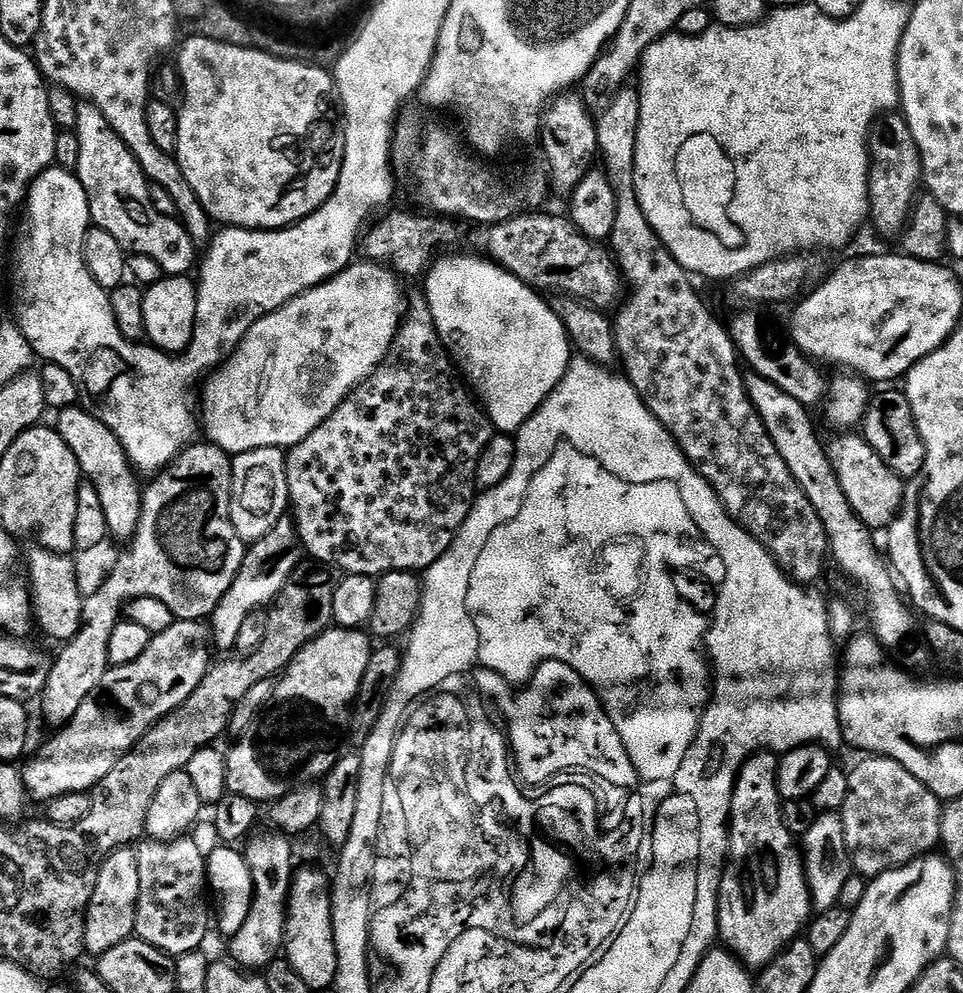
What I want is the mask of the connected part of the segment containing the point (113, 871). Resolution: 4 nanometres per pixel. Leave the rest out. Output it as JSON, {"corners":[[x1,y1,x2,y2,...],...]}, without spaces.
{"corners":[[135,847,116,848,100,867,98,882,90,898,88,915,84,917,84,951,92,958,114,950,122,942,133,939,136,931,136,907,139,900,139,854]]}

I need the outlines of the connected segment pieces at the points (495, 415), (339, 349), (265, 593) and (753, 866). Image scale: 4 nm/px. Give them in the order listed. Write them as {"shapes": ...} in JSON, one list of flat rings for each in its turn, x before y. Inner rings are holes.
{"shapes":[[[483,255,443,256,428,269,423,281,423,295,432,311,440,341,474,389,493,429,500,434,515,434,544,405,544,399,556,389,558,382,562,382,569,362,574,359,573,342,551,303,495,260]],[[353,262,337,276,330,277,317,288,309,288,301,296,295,296,289,304,283,304,278,310,263,316,260,326,266,328,268,322,268,350,260,344,260,354,268,352,268,360,264,360,264,366,270,372,266,394,256,394,256,398,248,402,248,410,242,414,222,414,222,440,215,444,229,454,259,448,291,450,310,434,314,434,314,430,318,430,318,426,322,426,322,422,326,422,326,418,330,418,330,414,338,410,340,403,359,384,375,374,392,351,392,344,406,315,404,288,399,279,401,277,391,267,383,264],[267,416,280,416,280,424,256,424,256,417,264,420]],[[290,516,280,519,269,534,249,545,245,551,238,576,210,617,213,641,217,649,231,651,235,647,238,633,242,630,242,623,249,617,250,613,275,603,282,589,293,581,295,577,293,574,305,556,304,546,295,526,295,519]],[[761,750,756,755,746,760,740,768,740,774,736,777,736,785,732,791,732,815,728,830,728,859,724,870,724,877,720,879,720,922,718,925,718,936,723,947,737,957,741,964,749,970,762,970,778,953,784,951,793,940,797,939,807,929,813,915,812,892,808,884,808,873,805,871,805,861,802,859,801,849,796,849,797,841,789,834,784,825,784,815,780,809,782,803,780,791,776,788,778,778,778,766,780,756,772,750]]]}

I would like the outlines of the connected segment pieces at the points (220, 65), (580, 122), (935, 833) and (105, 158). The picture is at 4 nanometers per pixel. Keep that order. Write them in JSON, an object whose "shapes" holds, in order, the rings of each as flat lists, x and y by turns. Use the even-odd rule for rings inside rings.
{"shapes":[[[195,34,189,37,178,48,184,105,178,108,178,146,174,153,186,182,201,202,214,202,211,217,217,225,283,230,299,224,332,197,344,161,337,129,335,132,324,117,324,95,333,91,333,73,297,60,283,60,258,48,223,44]],[[568,90,563,94,555,97,543,109,542,119,540,122,540,134,538,137,539,143,544,143,544,156,548,159,546,163,546,171,550,177,550,188,553,193,561,192,564,198,571,197,576,187,582,182,582,178,586,178,586,174,593,171,595,161,598,156,598,134,596,133,595,115,591,116,590,105,584,101,583,95,577,94,575,91]],[[868,756,849,771,850,791,840,815,845,842,853,869,865,878,875,878,892,868,899,868,933,851,941,841,943,803,924,783,915,778,901,763,888,757]],[[87,102,81,103,78,110,77,126,74,131,80,147,78,162,74,171,80,177,82,186,88,195,92,224,114,234,114,238,118,238,120,245,129,253,141,252,142,255,149,256,161,268,161,273,170,276,182,276,191,273,192,263,194,263,194,268,198,260,198,252,196,256,197,245,189,232,185,231,184,225,179,219,158,212,155,202,152,200,152,190,148,177,144,175,144,171,134,158,134,154,126,146,126,142,122,142,122,138,118,138,118,134,110,126,110,122,106,122,102,110]]]}

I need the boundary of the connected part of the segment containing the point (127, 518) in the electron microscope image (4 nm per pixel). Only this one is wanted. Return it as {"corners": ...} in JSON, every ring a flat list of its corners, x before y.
{"corners":[[80,406,63,409,59,413,60,421,54,427,70,446,72,453,78,458,80,471,87,483,93,484,98,490,98,498,102,502,102,510,106,514,108,531,113,537,131,541,140,522,140,503,142,501,142,484,139,484,138,473,132,467,131,460,119,438,112,433,96,414,83,412]]}

